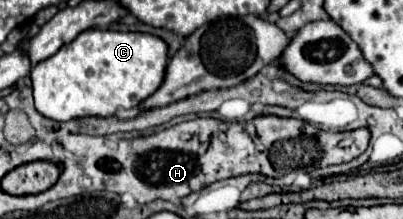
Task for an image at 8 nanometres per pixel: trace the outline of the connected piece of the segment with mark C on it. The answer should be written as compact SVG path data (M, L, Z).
M99 28L85 30L71 44L63 46L57 54L39 62L31 70L35 108L45 118L51 118L57 122L67 122L67 120L85 118L85 116L113 116L121 108L139 106L163 84L167 60L169 60L169 44L159 36L143 34L143 32L99 30Z

